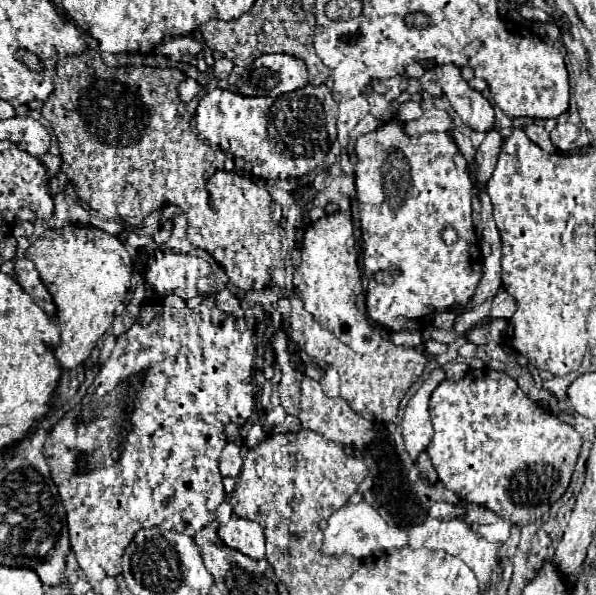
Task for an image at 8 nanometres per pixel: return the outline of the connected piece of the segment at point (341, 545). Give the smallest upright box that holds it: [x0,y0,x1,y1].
[321,501,407,559]

